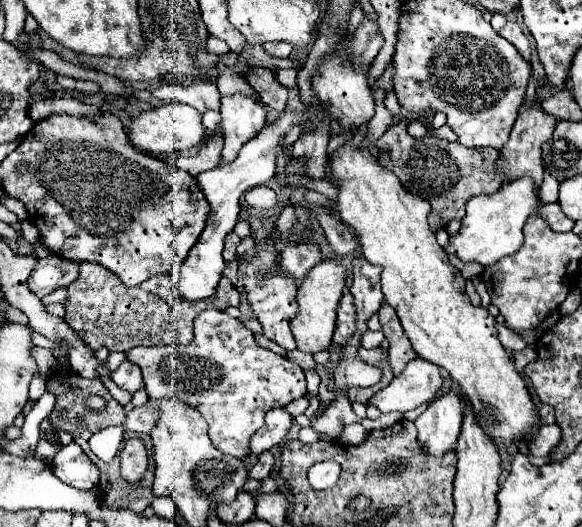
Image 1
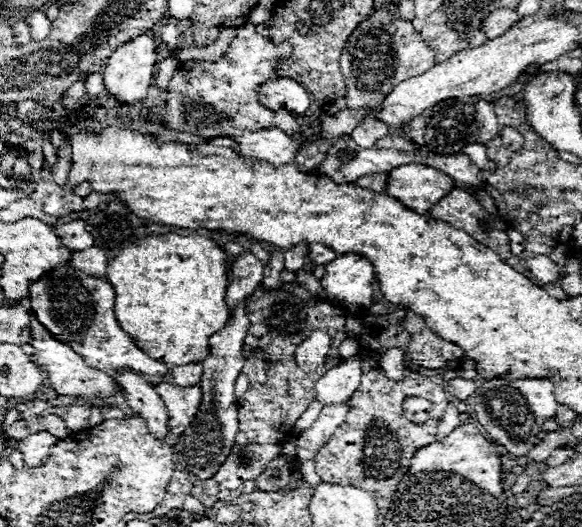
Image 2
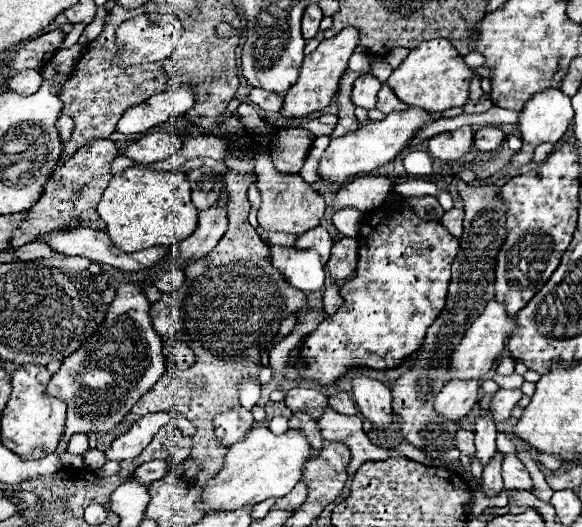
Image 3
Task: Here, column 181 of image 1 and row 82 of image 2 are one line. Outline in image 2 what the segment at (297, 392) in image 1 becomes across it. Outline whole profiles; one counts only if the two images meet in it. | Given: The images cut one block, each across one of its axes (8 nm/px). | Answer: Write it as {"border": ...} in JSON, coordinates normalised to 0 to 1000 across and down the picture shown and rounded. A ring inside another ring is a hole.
{"border":[[[680,8],[660,11],[653,23],[639,19],[639,27],[622,46],[615,46],[615,53],[598,68],[584,110],[584,133],[598,163],[598,175],[591,182],[595,197],[601,205],[646,201],[684,156],[732,137],[746,121],[749,99],[732,87],[722,61],[704,42],[694,42],[680,27]]]}

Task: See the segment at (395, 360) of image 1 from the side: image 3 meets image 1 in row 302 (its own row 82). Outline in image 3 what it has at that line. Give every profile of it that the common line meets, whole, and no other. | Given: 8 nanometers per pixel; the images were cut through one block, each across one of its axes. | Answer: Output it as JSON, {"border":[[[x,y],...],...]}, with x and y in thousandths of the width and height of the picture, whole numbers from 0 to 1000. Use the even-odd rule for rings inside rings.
{"border":[[[660,156],[656,167],[653,167],[653,175],[649,175],[649,197],[646,197],[646,205],[656,209],[660,216],[670,216],[670,213],[687,213],[687,209],[704,205],[704,201],[694,197],[694,194],[687,194],[684,182],[677,178],[677,171],[667,163],[667,156]]]}

